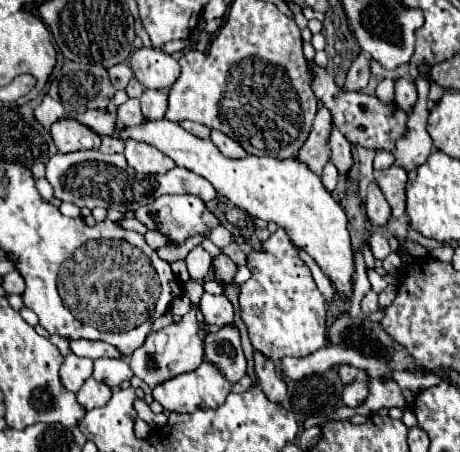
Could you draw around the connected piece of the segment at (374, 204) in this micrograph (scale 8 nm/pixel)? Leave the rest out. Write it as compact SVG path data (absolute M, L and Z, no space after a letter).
M375 183L369 185L367 201L365 201L365 211L367 211L367 219L369 219L373 225L385 227L385 225L391 221L391 207L387 205L381 189L379 189Z

